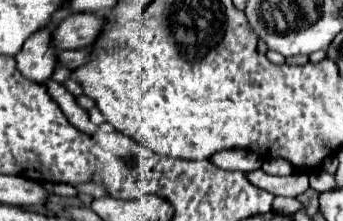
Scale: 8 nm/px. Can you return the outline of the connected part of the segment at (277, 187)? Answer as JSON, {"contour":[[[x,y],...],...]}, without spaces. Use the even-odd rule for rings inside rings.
{"contour":[[[253,170],[253,172],[247,172],[247,176],[259,188],[269,190],[273,196],[291,196],[291,198],[295,198],[295,196],[303,194],[309,188],[309,176],[303,174],[303,172],[295,172],[291,176],[281,178],[281,176],[265,174],[263,170]]]}

